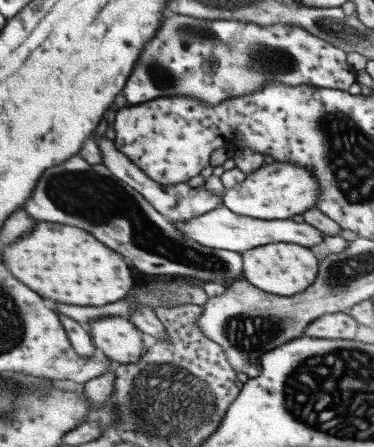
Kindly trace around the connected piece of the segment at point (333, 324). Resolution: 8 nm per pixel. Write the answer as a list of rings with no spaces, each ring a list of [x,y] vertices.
[[[348,312],[324,314],[315,317],[312,324],[303,330],[302,336],[316,339],[352,340],[356,334],[356,323]]]

